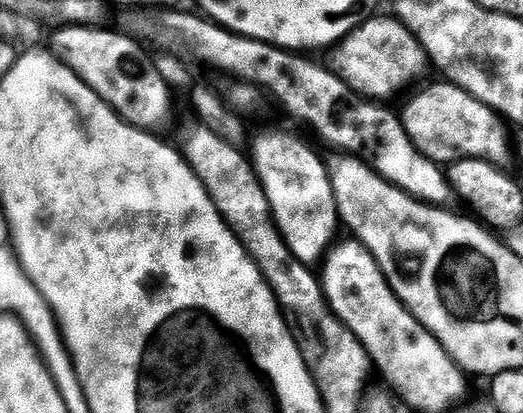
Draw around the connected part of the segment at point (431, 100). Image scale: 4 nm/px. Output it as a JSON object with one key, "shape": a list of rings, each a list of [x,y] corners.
{"shape":[[[438,83],[421,89],[401,111],[403,128],[411,143],[436,162],[454,161],[457,154],[463,158],[486,157],[491,148],[491,135],[495,132],[496,113],[456,84]]]}

